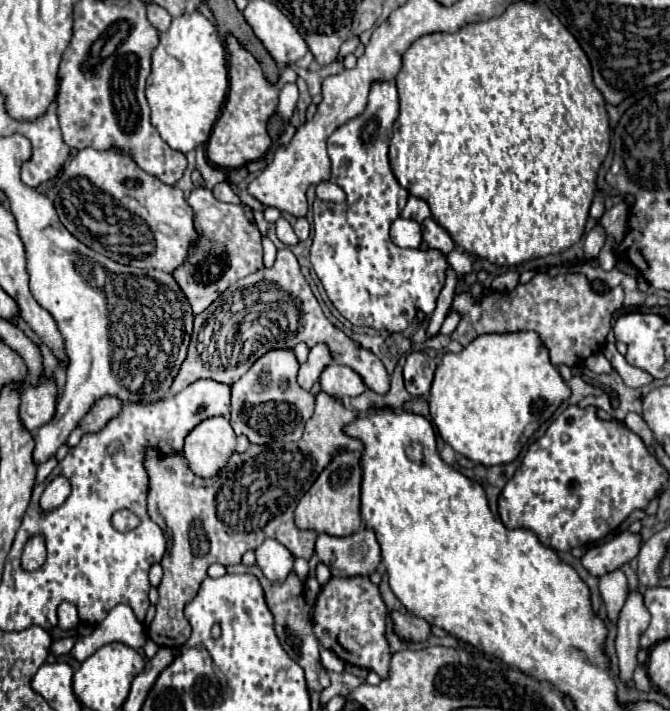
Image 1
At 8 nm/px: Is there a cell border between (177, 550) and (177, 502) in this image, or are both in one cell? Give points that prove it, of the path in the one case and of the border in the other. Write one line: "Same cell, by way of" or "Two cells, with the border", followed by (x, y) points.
Same cell, by way of (181, 526)

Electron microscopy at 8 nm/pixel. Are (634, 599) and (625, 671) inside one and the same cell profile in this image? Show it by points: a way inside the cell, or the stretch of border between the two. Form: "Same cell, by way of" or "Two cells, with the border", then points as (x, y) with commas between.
Same cell, by way of (624, 624)

